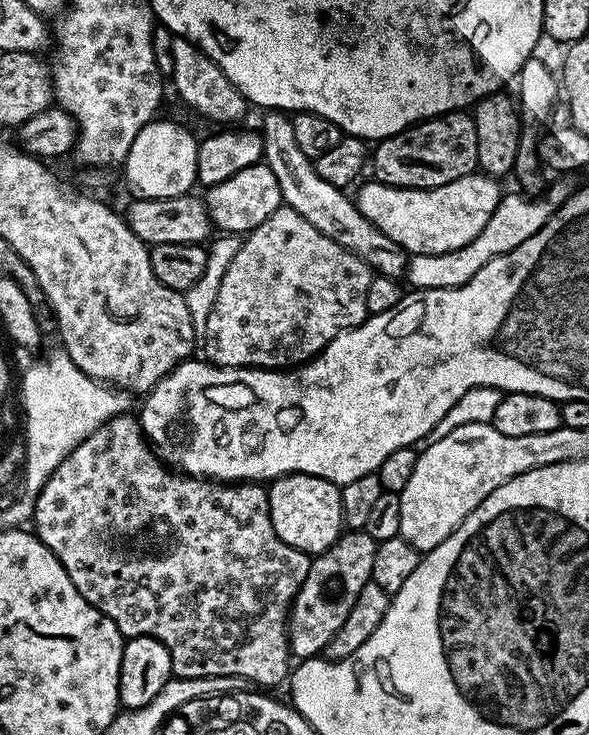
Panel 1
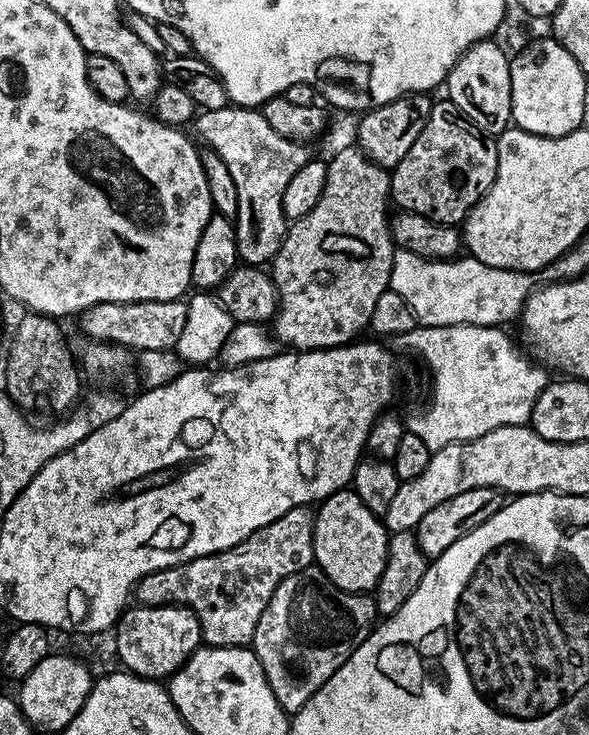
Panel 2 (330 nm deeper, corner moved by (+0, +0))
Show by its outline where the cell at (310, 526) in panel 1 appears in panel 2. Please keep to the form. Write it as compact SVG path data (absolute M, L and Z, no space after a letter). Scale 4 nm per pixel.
M351 490L335 492L319 501L314 515L312 559L315 567L321 568L326 578L330 578L330 582L342 590L371 593L378 578L382 578L382 570L386 566L390 533L383 519L366 510L366 502L362 502L362 498L358 498L358 494Z

